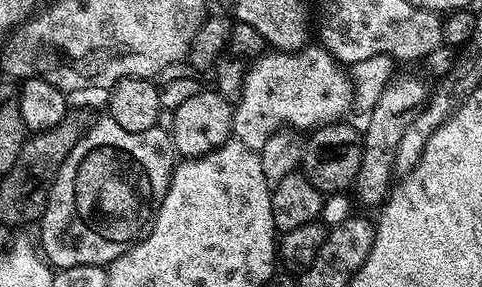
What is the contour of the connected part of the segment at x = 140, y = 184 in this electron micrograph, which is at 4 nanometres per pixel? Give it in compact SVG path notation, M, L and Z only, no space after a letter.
M110 117L103 118L85 130L70 149L66 161L62 161L48 194L44 216L38 224L39 250L56 269L78 265L104 267L126 253L133 243L140 242L151 228L176 169L178 152L172 146L171 134L165 128L155 126L145 131L131 131L122 129L122 125Z

